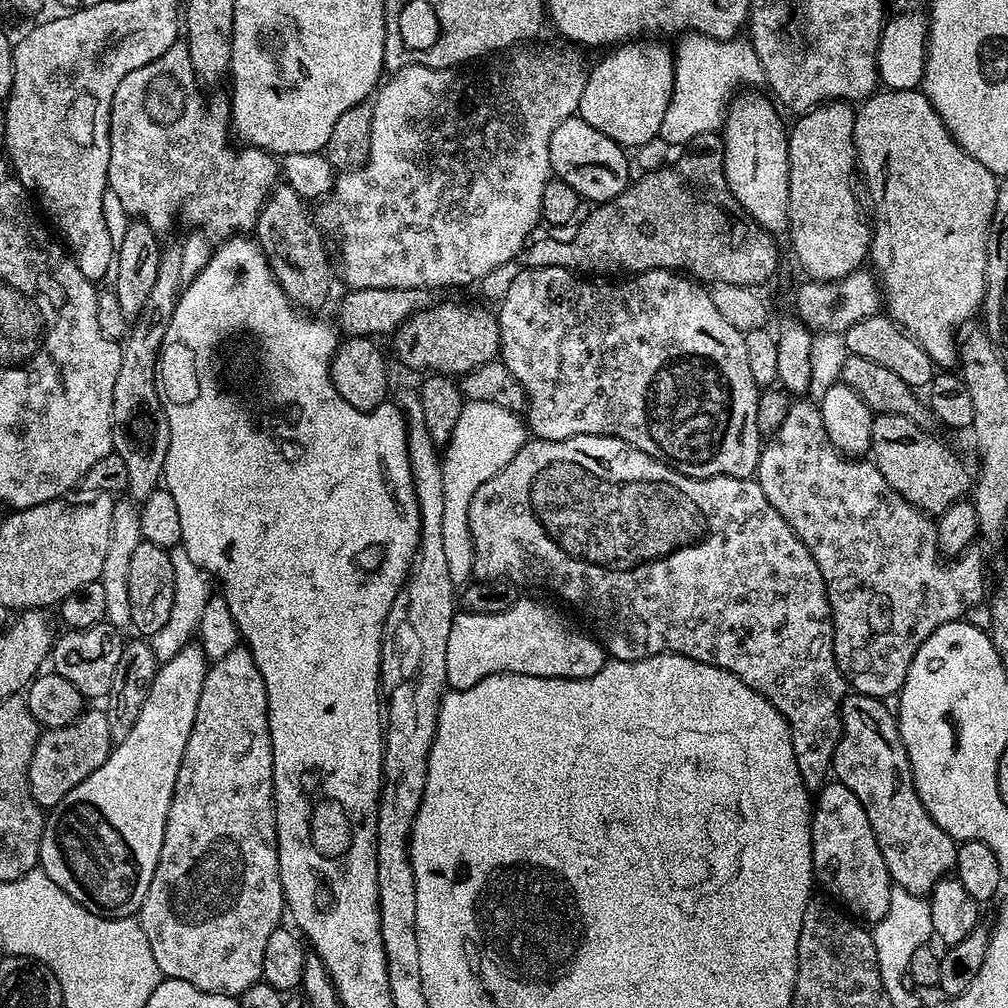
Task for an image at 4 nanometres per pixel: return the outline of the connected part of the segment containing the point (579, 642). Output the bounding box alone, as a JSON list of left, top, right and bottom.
[446,599,606,692]

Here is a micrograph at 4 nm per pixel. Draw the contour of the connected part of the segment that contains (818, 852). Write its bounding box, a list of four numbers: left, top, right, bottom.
[812,782,894,926]

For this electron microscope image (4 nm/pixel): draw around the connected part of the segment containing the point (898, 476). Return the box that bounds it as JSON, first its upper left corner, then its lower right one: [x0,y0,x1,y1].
[870,412,970,514]

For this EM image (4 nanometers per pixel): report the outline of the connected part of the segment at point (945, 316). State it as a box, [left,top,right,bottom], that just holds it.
[854,90,998,370]

